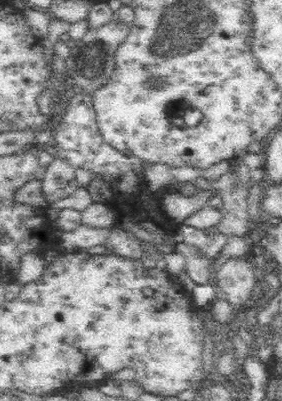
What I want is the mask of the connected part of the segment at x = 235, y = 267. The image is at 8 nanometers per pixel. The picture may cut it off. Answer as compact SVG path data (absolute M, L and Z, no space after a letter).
M233 256L219 265L215 280L217 280L216 296L225 298L225 300L229 301L239 311L240 304L245 303L245 300L249 298L253 288L257 284L257 274L244 256Z

